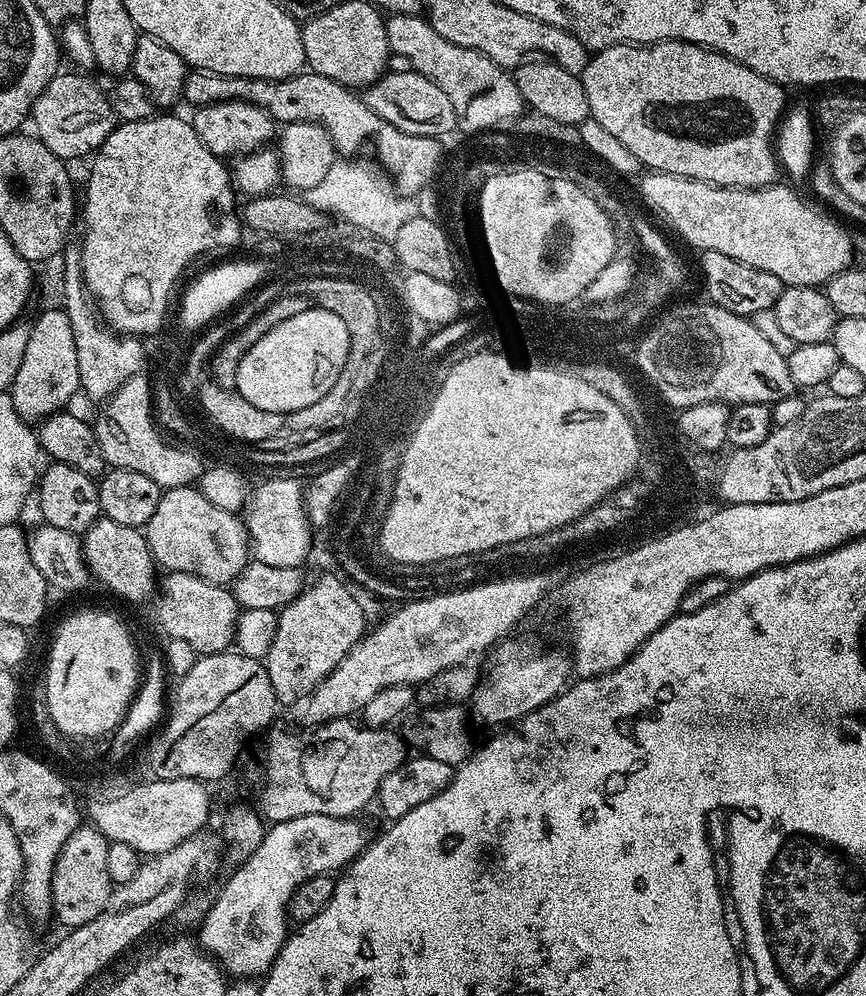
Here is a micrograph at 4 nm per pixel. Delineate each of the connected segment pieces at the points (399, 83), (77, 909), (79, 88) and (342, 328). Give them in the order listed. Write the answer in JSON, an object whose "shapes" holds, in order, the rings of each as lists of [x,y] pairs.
{"shapes":[[[[388,70],[380,80],[363,89],[362,99],[378,118],[390,122],[398,130],[406,134],[419,136],[434,136],[444,138],[447,132],[456,132],[456,111],[450,98],[442,94],[442,90],[428,76],[423,76],[411,70],[393,72]]],[[[81,826],[62,846],[52,875],[52,916],[58,923],[65,924],[65,929],[86,926],[86,922],[106,910],[114,887],[106,859],[109,843],[94,826]]],[[[57,72],[46,90],[42,90],[40,97],[32,103],[30,113],[30,124],[36,127],[36,139],[46,146],[46,150],[50,150],[50,154],[65,162],[72,162],[75,156],[91,157],[118,123],[107,91],[103,87],[100,89],[88,74],[72,72]]],[[[317,307],[286,318],[286,322],[278,322],[278,326],[260,332],[257,337],[248,349],[243,349],[235,376],[235,391],[246,398],[246,402],[254,402],[258,410],[285,414],[310,406],[334,386],[346,365],[351,346],[351,336],[341,318]]]]}

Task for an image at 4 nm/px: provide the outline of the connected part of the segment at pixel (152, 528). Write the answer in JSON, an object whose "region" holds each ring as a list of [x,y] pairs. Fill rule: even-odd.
{"region":[[[196,486],[161,491],[154,518],[142,531],[153,560],[168,572],[194,574],[211,584],[228,586],[250,563],[250,541],[243,519],[235,512],[218,510]]]}

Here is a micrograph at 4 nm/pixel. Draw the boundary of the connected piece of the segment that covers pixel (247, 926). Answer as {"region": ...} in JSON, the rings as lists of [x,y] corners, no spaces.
{"region":[[[306,814],[302,818],[290,818],[290,822],[278,822],[272,824],[271,827],[265,831],[264,841],[258,846],[258,850],[254,850],[250,855],[243,860],[239,865],[240,868],[224,885],[220,888],[220,893],[214,896],[210,910],[204,916],[204,919],[200,921],[198,925],[198,943],[221,968],[225,973],[232,978],[256,978],[261,974],[267,973],[268,969],[272,967],[272,964],[276,961],[277,954],[280,953],[280,948],[284,944],[285,940],[290,935],[290,921],[288,918],[288,903],[290,898],[294,894],[294,890],[298,890],[298,886],[302,886],[302,882],[306,882],[310,878],[315,876],[322,876],[325,874],[336,874],[341,870],[348,867],[370,843],[370,835],[368,836],[368,828],[360,821],[360,818],[353,818],[350,816],[331,816],[330,814]]]}

